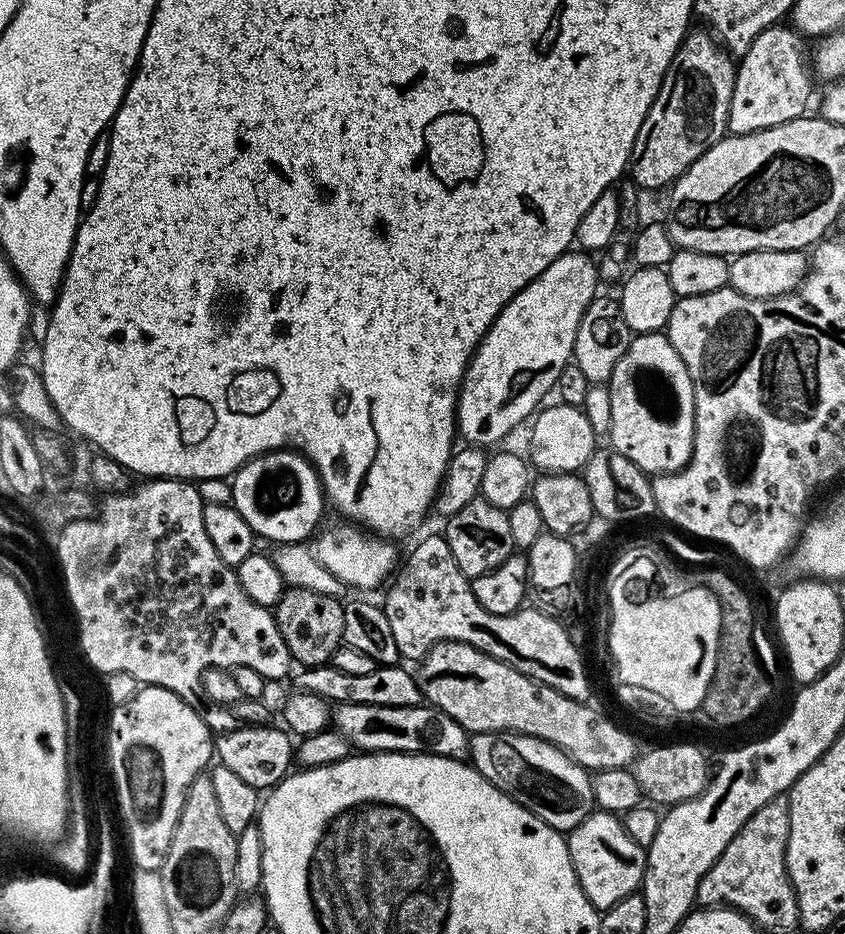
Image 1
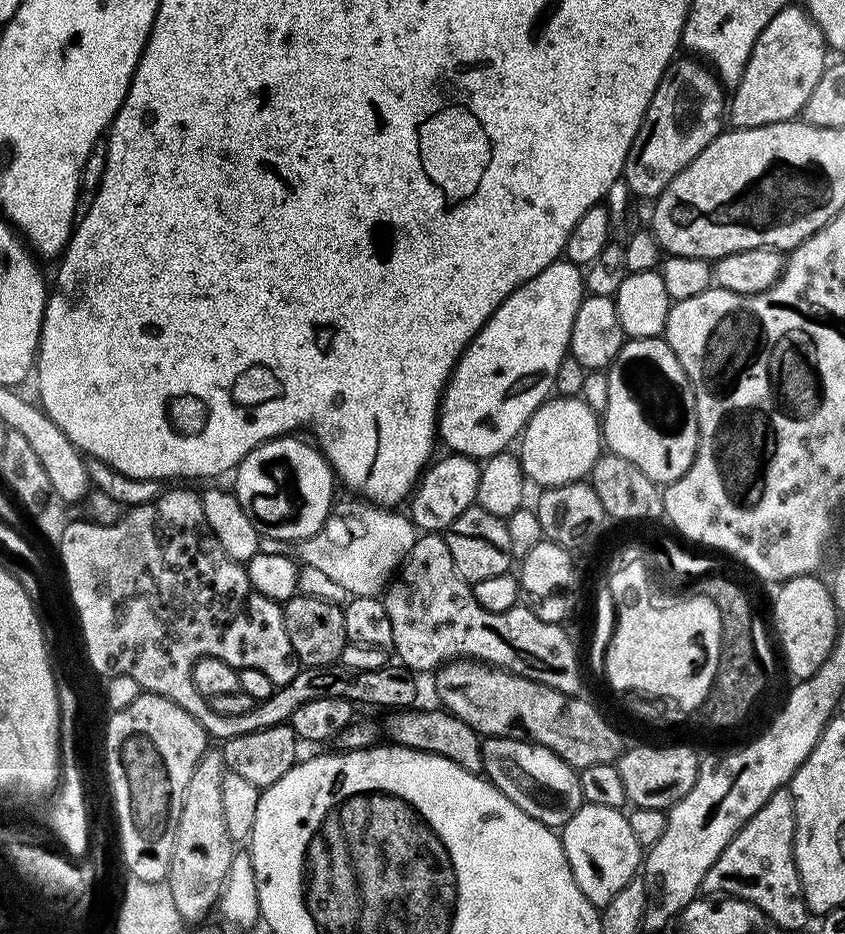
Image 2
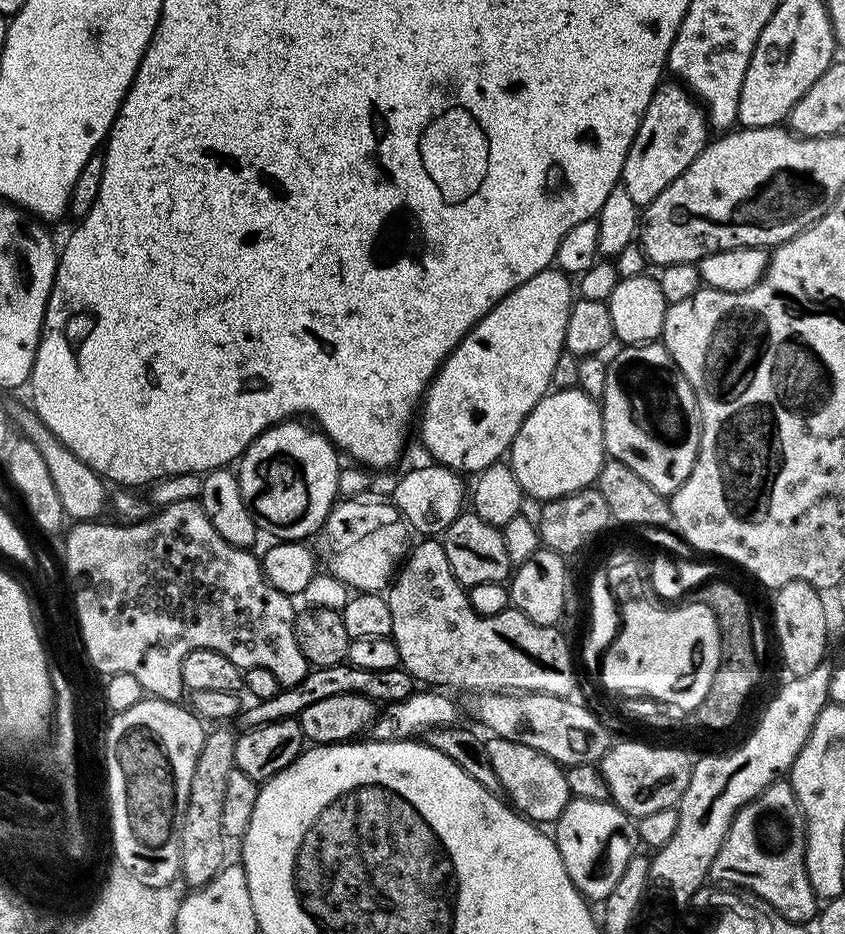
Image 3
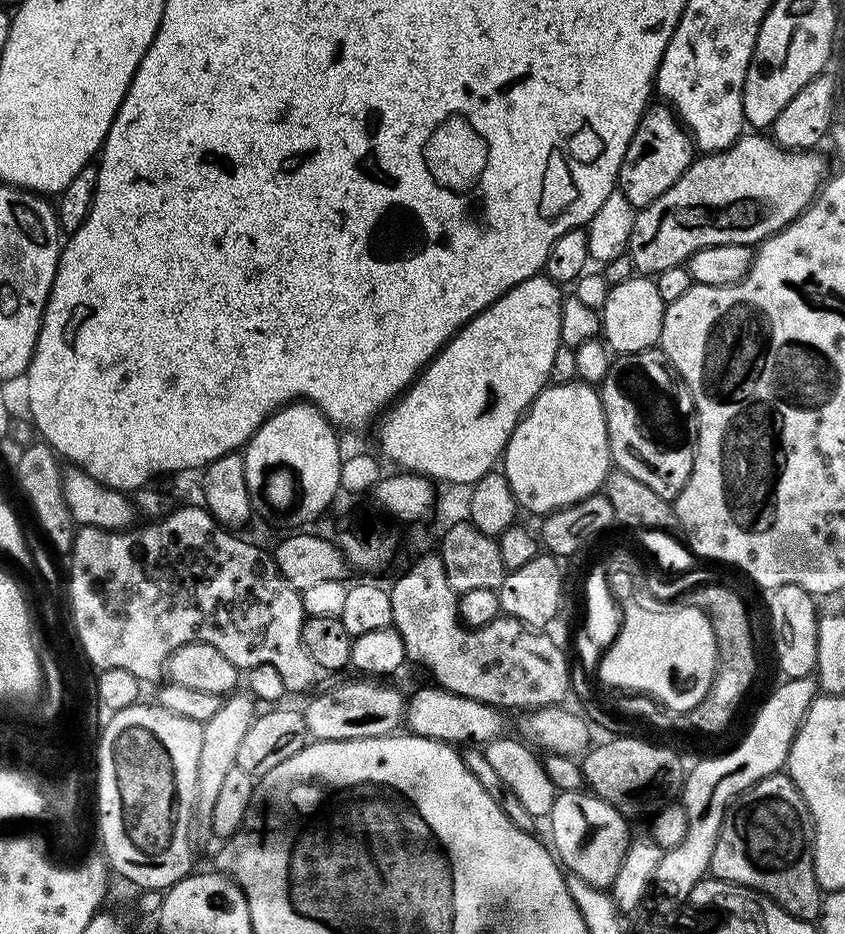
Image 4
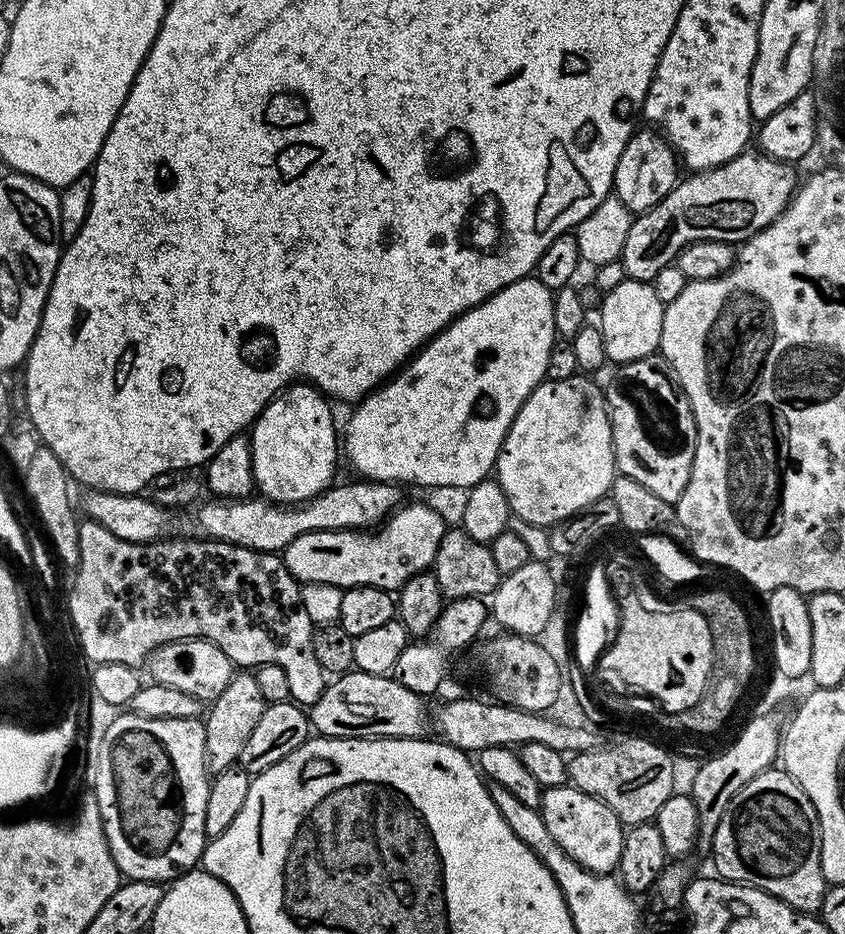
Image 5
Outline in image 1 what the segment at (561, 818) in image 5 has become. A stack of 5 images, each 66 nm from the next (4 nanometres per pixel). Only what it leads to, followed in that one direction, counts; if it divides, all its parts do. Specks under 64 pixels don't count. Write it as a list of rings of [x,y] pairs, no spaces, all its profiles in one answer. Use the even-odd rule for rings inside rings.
[[[594,810],[578,827],[567,833],[570,862],[589,902],[603,910],[633,895],[644,882],[646,848],[627,832],[625,821],[611,812]]]

